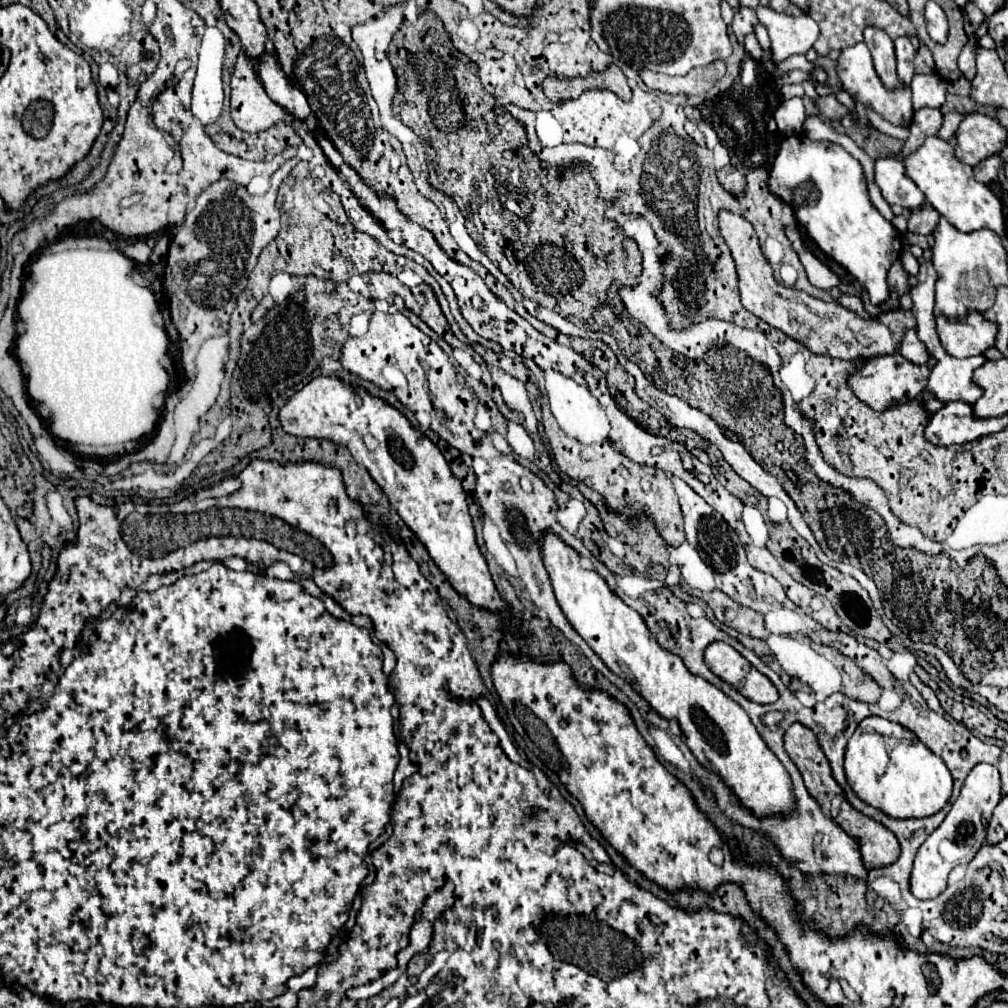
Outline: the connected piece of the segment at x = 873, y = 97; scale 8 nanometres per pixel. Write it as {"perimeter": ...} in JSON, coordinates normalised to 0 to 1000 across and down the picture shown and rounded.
{"perimeter":[[[851,42],[843,48],[837,48],[829,60],[829,71],[831,71],[831,79],[835,81],[837,89],[849,97],[855,105],[863,105],[865,109],[869,109],[877,119],[889,123],[889,125],[897,125],[901,127],[903,125],[903,119],[907,115],[907,109],[905,109],[905,93],[903,93],[903,87],[901,85],[891,85],[891,87],[879,87],[875,83],[875,79],[871,77],[869,69],[867,69],[867,63],[865,63],[865,56],[863,56],[863,50],[857,42]]]}

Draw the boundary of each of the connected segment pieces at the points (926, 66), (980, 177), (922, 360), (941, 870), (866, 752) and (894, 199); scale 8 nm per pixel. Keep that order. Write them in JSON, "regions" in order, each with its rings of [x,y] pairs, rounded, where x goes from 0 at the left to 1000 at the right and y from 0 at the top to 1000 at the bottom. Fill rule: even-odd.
{"regions":[[[[913,46],[907,63],[909,63],[909,71],[927,71],[927,58],[919,46]]],[[[990,153],[980,155],[978,159],[974,159],[972,163],[966,165],[966,177],[970,181],[974,181],[974,183],[980,183],[980,181],[984,181],[988,177],[992,167],[994,167],[994,157]]],[[[903,325],[903,327],[897,331],[897,337],[895,337],[895,341],[893,341],[893,351],[895,351],[899,357],[903,357],[905,361],[919,361],[921,349],[919,349],[919,343],[911,337],[907,325]]],[[[970,758],[960,768],[952,790],[944,798],[944,804],[937,812],[937,815],[919,831],[913,839],[905,869],[903,869],[903,885],[909,891],[929,891],[940,877],[940,867],[950,857],[960,857],[966,847],[974,841],[978,833],[978,819],[984,810],[984,804],[992,796],[992,770],[990,762],[984,758]]],[[[863,710],[841,734],[837,762],[843,782],[853,794],[883,812],[919,812],[935,804],[944,788],[944,770],[927,746],[889,716]]],[[[887,157],[869,159],[867,181],[881,202],[893,202],[895,206],[911,206],[919,200],[911,185],[899,175],[899,167],[893,159]]]]}

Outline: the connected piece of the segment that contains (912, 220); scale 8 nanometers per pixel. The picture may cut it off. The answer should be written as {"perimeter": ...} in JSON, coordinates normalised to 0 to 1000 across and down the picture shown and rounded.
{"perimeter":[[[919,202],[915,208],[905,210],[905,214],[901,216],[901,228],[909,232],[923,232],[929,226],[931,216],[933,212],[923,202]]]}

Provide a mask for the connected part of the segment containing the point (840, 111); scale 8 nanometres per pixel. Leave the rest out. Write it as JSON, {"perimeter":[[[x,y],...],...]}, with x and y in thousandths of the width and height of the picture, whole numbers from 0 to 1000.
{"perimeter":[[[819,93],[819,95],[812,95],[810,97],[810,105],[813,109],[813,115],[821,121],[825,119],[833,119],[839,111],[839,107],[825,95],[825,93]]]}

